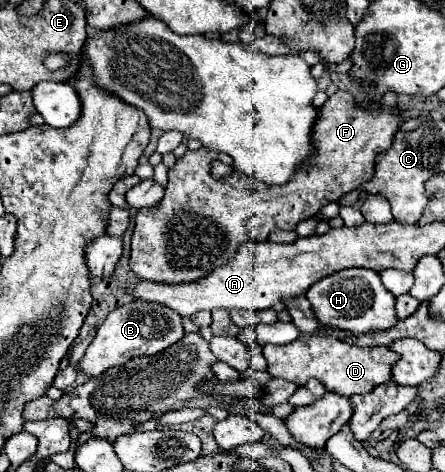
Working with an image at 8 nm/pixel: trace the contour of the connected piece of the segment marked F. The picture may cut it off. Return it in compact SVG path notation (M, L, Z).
M338 90L332 94L318 112L318 120L312 128L312 146L314 152L308 162L304 162L292 176L290 182L282 186L268 184L252 184L250 176L234 170L230 178L214 180L210 176L210 162L220 160L224 164L232 164L232 158L222 152L210 152L208 148L200 148L196 152L188 150L184 158L176 160L176 166L168 172L168 186L162 202L156 208L142 208L136 214L136 226L132 236L130 250L130 268L138 278L144 280L164 280L166 284L180 284L188 280L198 280L204 272L224 264L236 248L248 240L268 240L272 230L294 230L300 220L316 216L328 202L338 202L344 194L358 190L364 182L374 176L374 158L384 152L392 144L392 136L400 126L398 114L388 114L382 110L364 110L352 104L352 96L348 92Z

